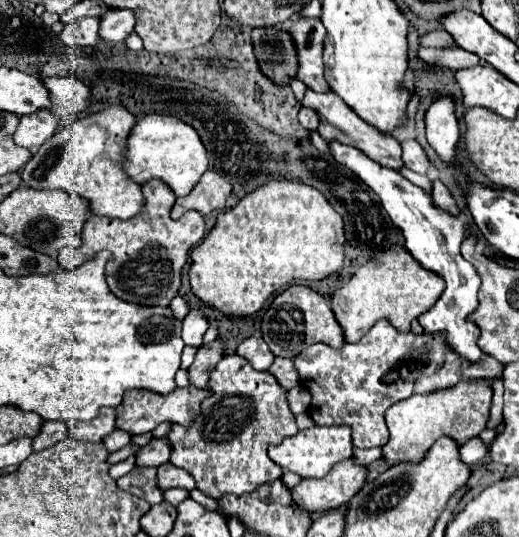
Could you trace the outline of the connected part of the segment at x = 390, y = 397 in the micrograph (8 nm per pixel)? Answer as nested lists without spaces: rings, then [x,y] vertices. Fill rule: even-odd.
[[[379,320],[357,344],[343,344],[341,348],[327,346],[323,342],[309,346],[295,356],[301,384],[311,392],[313,402],[309,414],[319,426],[345,424],[353,430],[355,448],[373,448],[387,444],[389,432],[385,424],[385,412],[399,400],[413,394],[425,394],[439,388],[449,388],[469,378],[495,378],[501,376],[503,364],[493,356],[485,356],[479,362],[469,362],[459,356],[441,334],[413,334],[399,332],[389,320]]]

